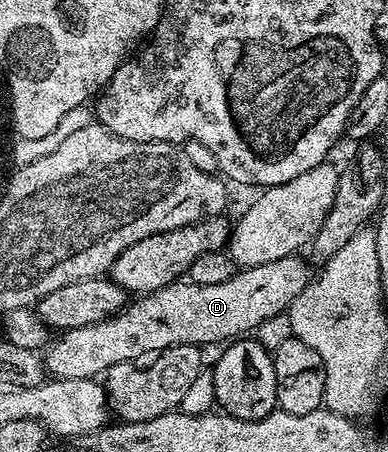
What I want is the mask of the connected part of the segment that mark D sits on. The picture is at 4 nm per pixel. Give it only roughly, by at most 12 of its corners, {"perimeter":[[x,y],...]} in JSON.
{"perimeter":[[298,254],[221,285],[176,281],[62,332],[57,379],[95,379],[178,343],[226,344],[313,278]]}

